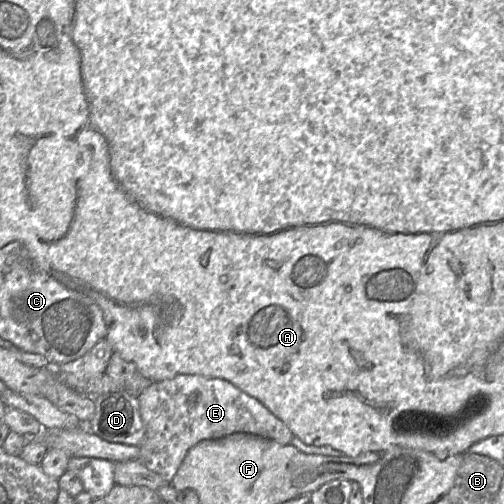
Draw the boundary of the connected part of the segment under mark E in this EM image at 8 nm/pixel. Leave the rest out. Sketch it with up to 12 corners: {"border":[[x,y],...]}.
{"border":[[178,375],[138,396],[139,459],[168,483],[201,441],[291,430],[219,378]]}

